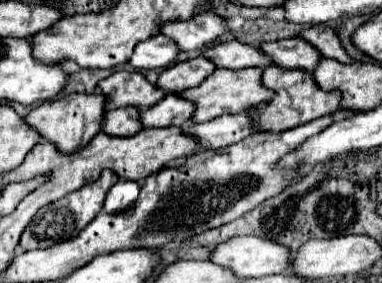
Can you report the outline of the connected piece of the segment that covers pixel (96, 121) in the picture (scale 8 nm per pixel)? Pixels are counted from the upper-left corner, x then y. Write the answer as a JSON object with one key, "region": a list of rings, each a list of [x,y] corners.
{"region":[[[74,93],[74,95],[66,95],[62,99],[52,99],[52,101],[46,101],[46,103],[34,107],[24,119],[42,137],[46,137],[50,143],[58,145],[58,149],[62,149],[64,153],[74,153],[74,151],[82,149],[84,145],[88,145],[90,139],[94,135],[98,135],[98,131],[102,131],[102,127],[104,127],[104,95],[102,93],[92,93],[92,95]]]}

